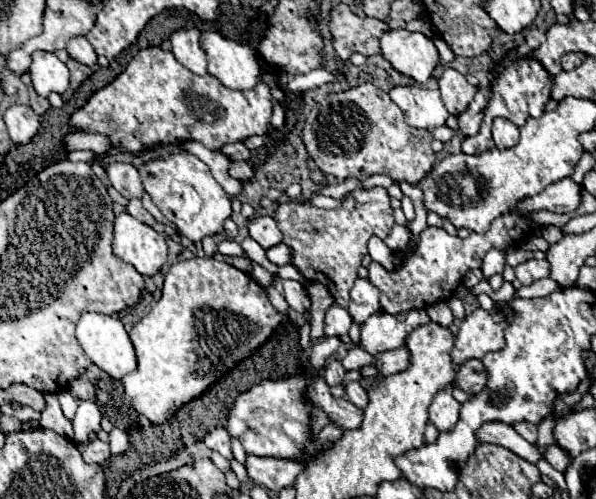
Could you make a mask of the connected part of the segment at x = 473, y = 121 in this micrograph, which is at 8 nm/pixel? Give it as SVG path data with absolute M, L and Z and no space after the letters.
M482 87L476 97L472 99L472 103L468 105L468 109L458 117L458 131L460 135L468 137L468 135L474 135L478 133L480 129L480 123L482 123L482 111L486 109L486 103L490 99L490 87Z

